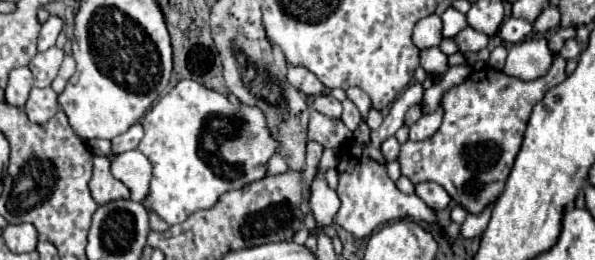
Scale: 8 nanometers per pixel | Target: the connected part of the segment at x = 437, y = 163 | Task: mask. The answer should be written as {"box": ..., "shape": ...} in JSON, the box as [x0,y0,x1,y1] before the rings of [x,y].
{"box":[398,54,566,214],"shape":[[[556,54],[548,74],[530,82],[494,68],[474,70],[468,80],[442,94],[444,118],[438,134],[420,142],[402,144],[398,156],[402,174],[412,184],[426,180],[440,184],[466,212],[480,214],[502,194],[520,152],[530,112],[552,86],[566,78],[564,66],[566,60]]]}

